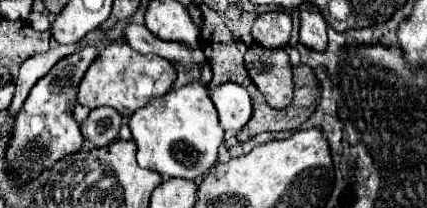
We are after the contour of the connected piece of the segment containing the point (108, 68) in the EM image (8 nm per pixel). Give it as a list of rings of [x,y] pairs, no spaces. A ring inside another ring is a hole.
[[[114,42],[102,48],[86,70],[78,88],[78,102],[88,108],[114,106],[122,116],[130,116],[138,108],[144,108],[152,98],[164,96],[172,88],[174,80],[176,68],[170,60],[164,60],[156,54],[140,54],[128,44]]]

